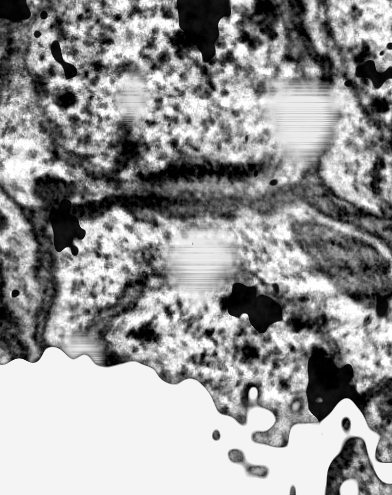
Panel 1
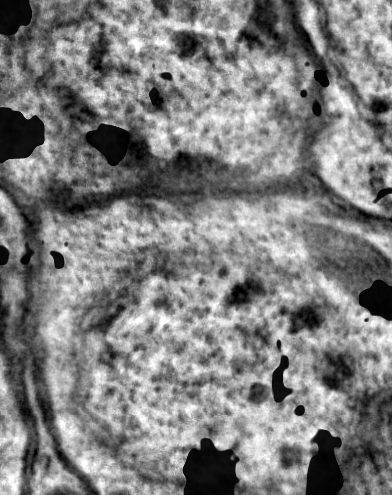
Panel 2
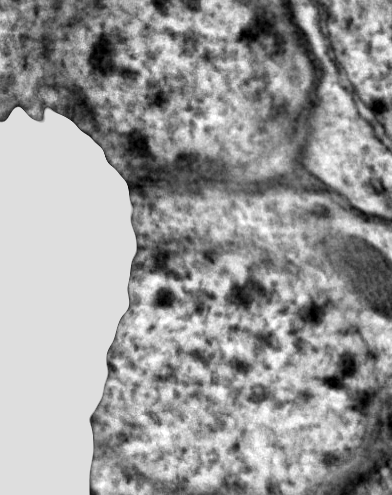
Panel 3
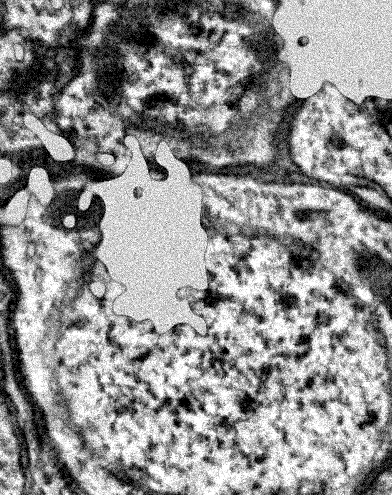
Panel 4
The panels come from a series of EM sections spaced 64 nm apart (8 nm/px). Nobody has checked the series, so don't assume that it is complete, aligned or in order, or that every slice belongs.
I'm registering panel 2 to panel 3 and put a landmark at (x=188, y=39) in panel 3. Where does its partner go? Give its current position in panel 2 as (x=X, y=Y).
(x=188, y=39)

